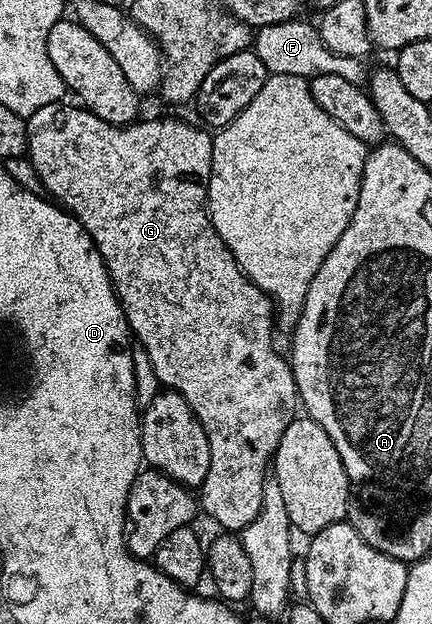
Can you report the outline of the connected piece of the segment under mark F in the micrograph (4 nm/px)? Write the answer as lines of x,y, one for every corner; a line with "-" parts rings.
293,20
282,24
270,24
261,26
254,34
254,49
258,60
266,64
269,74
281,74
282,76
302,76
311,80
319,74
333,74
334,76
346,76
346,80
363,83
366,78
365,63
359,58
347,58
338,56
322,44
322,36
315,25
308,22

